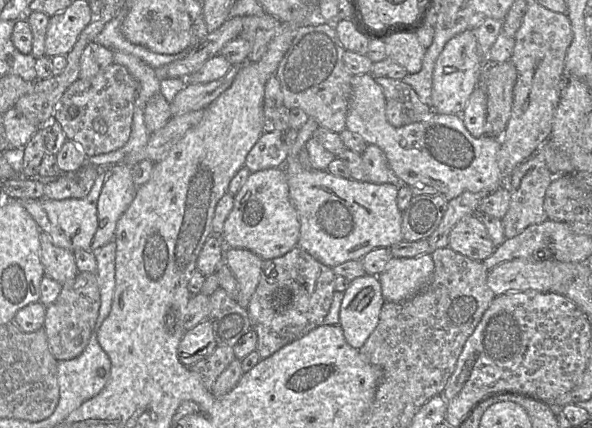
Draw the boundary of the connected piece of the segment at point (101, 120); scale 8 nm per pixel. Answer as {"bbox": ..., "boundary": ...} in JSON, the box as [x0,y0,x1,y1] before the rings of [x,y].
{"bbox":[54,62,139,157],"boundary":[[[113,62],[89,79],[77,79],[56,103],[54,120],[86,157],[106,154],[123,147],[132,128],[139,82],[123,65]]]}

